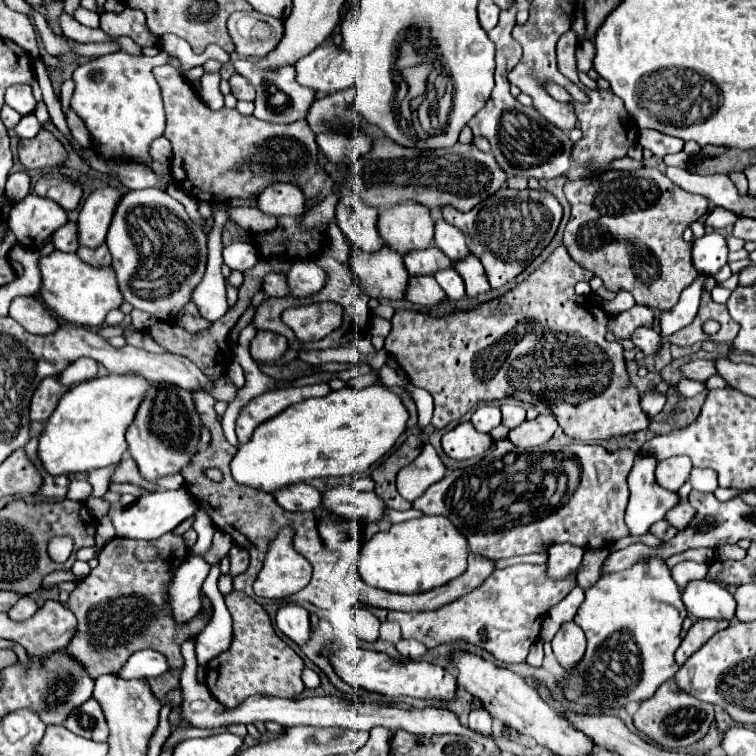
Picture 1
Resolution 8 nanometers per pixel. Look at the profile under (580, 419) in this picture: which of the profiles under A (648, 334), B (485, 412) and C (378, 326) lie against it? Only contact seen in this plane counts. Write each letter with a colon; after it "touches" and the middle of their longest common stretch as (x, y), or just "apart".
A: touches (639, 327)
B: touches (485, 402)
C: touches (390, 329)

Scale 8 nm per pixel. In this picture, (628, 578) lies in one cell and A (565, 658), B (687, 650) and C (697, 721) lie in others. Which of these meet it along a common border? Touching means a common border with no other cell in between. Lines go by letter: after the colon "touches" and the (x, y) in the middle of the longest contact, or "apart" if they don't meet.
A: touches (585, 639)
B: touches (674, 654)
C: touches (656, 689)

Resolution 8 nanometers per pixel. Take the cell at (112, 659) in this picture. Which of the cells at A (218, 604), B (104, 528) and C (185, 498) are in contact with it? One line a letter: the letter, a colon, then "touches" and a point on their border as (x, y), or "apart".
A: touches (206, 625)
B: touches (107, 542)
C: touches (143, 539)

